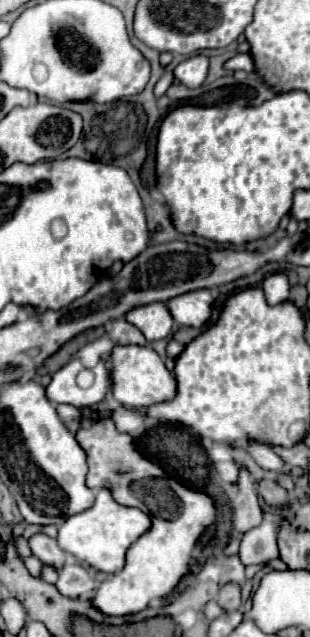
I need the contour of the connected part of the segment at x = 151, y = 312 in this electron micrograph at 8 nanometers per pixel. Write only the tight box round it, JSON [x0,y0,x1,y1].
[126,304,174,342]

